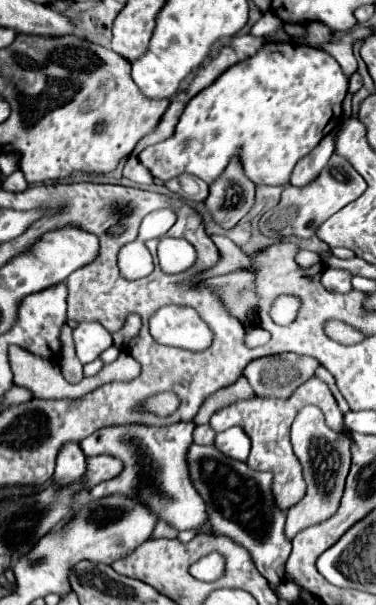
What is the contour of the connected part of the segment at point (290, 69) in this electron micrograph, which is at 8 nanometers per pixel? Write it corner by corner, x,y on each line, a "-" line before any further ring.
266,42
259,54
231,66
211,86
191,98
175,126
175,134
169,140
143,150
139,160
163,182
187,172
211,184
225,170
231,156
239,154
243,158
245,174
255,184
287,184
295,164
341,122
341,102
345,94
347,76
337,60
333,60
325,50
313,50
291,42

